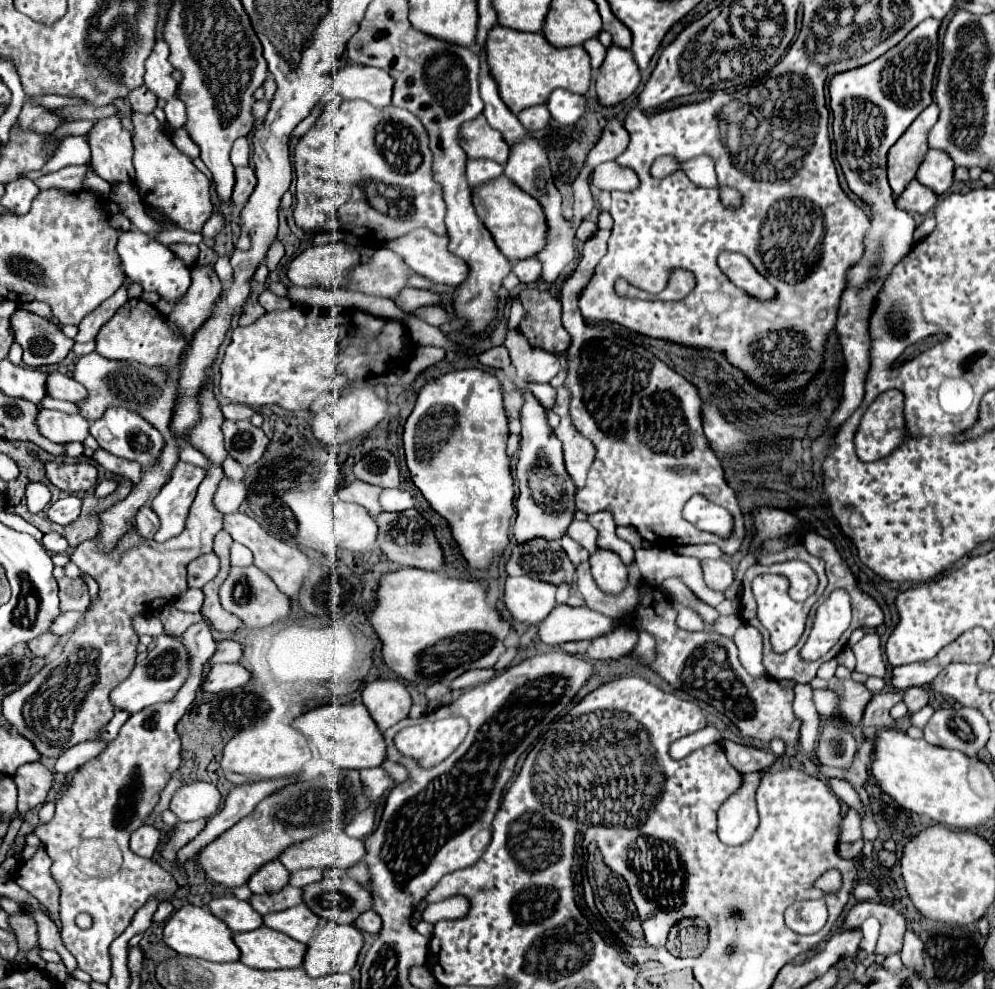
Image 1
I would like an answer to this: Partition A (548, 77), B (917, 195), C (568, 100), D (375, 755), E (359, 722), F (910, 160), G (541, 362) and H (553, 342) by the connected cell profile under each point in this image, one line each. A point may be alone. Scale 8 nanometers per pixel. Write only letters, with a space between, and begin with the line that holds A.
A
B
C
D E
F
G
H

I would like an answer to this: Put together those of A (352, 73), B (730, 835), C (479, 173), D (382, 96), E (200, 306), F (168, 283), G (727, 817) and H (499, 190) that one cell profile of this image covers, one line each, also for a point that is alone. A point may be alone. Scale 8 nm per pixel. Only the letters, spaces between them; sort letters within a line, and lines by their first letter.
A D
B G
C
E
F
H

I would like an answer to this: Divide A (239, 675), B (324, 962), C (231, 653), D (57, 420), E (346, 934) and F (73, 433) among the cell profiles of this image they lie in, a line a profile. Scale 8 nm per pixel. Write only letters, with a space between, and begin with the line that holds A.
A
B E
C
D F

